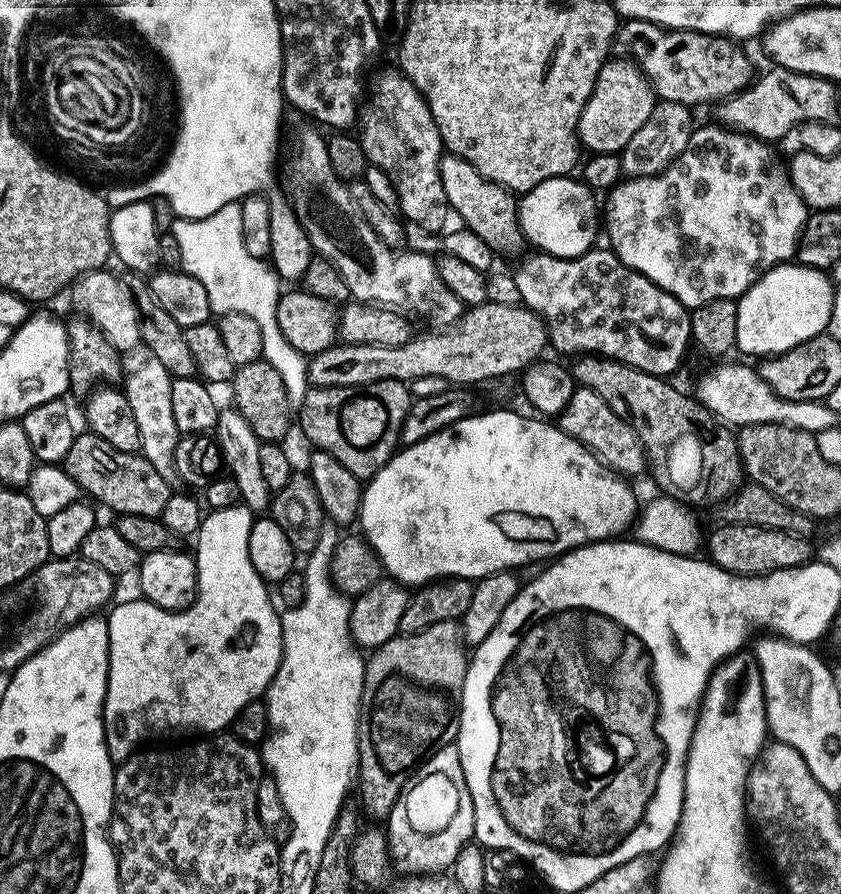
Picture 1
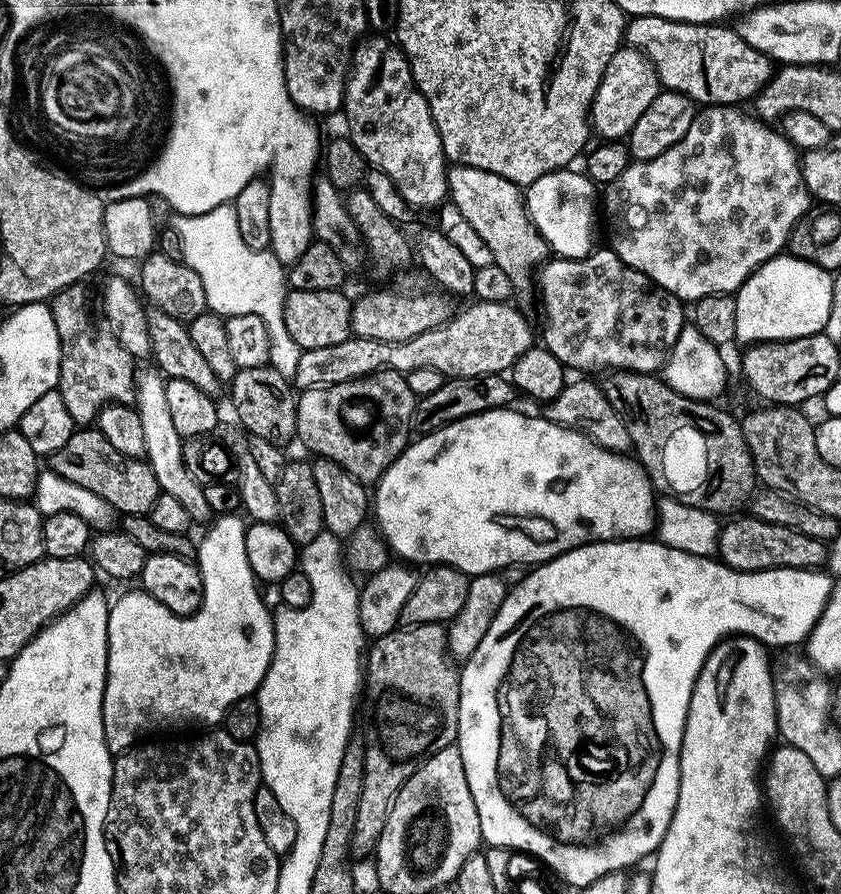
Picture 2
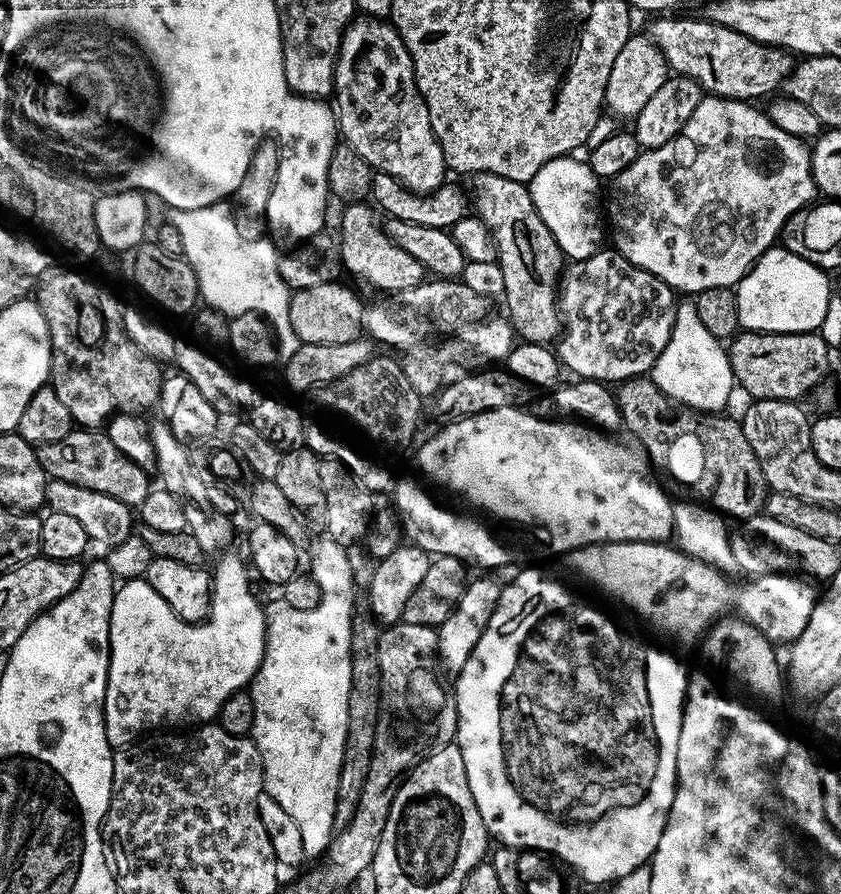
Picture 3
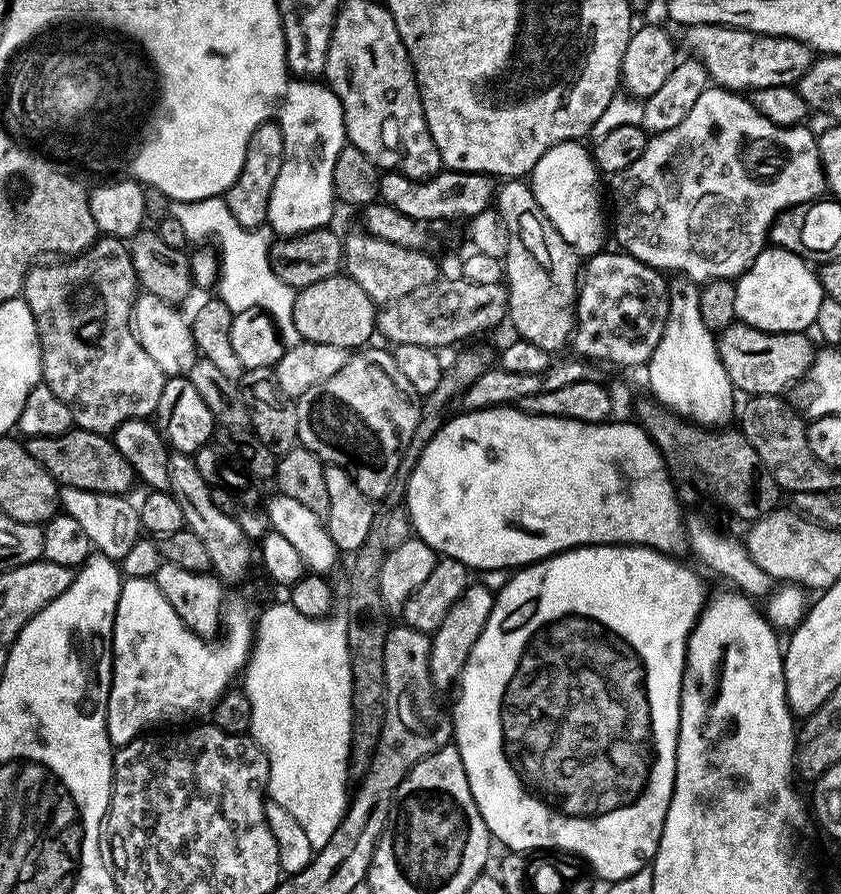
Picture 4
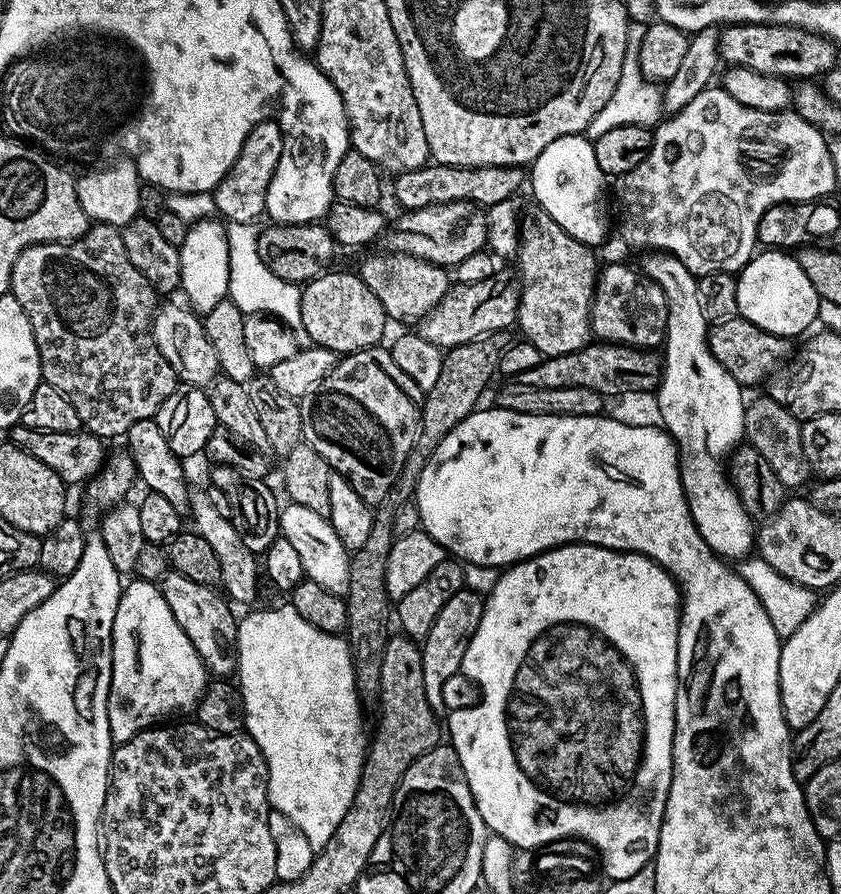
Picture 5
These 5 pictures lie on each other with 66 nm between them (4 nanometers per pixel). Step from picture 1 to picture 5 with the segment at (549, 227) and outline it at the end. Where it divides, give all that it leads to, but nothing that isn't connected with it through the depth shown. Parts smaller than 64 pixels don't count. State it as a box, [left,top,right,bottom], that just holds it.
[530,133,608,246]

